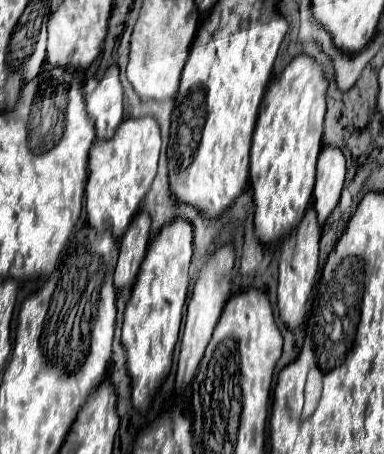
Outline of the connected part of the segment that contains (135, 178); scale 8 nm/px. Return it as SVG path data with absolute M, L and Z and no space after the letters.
M153 117L141 119L125 119L117 133L109 141L97 139L89 153L89 179L85 189L85 209L87 221L95 229L111 229L115 239L123 237L123 231L131 223L133 215L137 213L141 199L145 197L147 189L153 183L157 173L157 159L161 149L161 135L159 123Z

